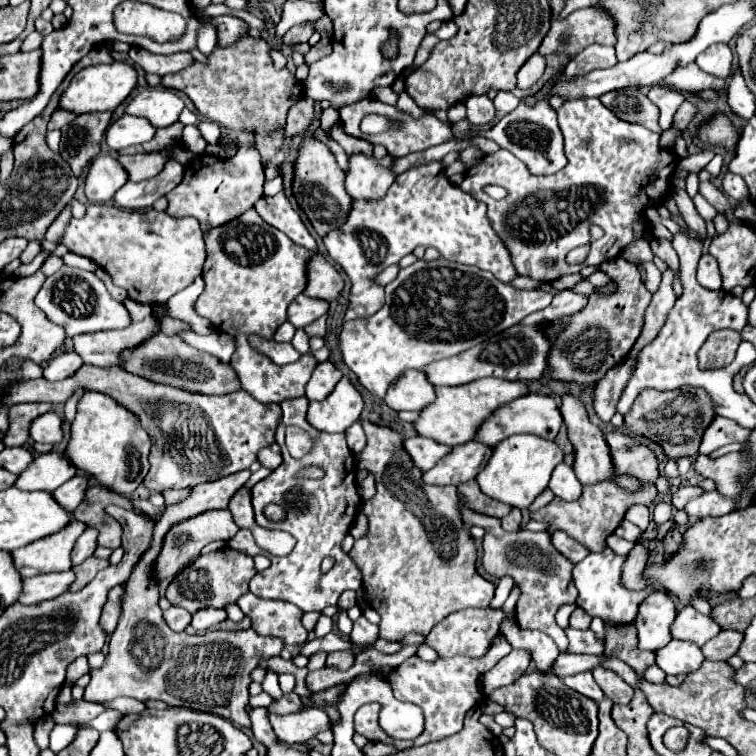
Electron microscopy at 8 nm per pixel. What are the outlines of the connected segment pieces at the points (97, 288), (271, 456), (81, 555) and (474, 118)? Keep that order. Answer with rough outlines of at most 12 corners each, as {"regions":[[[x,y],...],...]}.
{"regions":[[[62,266],[36,296],[68,336],[130,316],[88,270]],[[276,443],[262,448],[257,455],[261,466],[275,470],[282,463]],[[86,528],[72,548],[72,566],[96,550],[96,530]],[[488,96],[466,100],[472,126],[490,124],[496,106]]]}

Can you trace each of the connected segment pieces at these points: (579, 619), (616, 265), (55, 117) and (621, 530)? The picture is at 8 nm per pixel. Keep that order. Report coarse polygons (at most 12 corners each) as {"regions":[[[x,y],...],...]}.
{"regions":[[[582,608],[570,616],[570,626],[576,630],[588,630],[592,616]],[[638,266],[599,268],[614,294],[542,324],[550,380],[598,384],[652,300]],[[60,110],[52,114],[48,130],[70,124],[76,116]],[[624,519],[614,533],[635,542],[641,530]]]}

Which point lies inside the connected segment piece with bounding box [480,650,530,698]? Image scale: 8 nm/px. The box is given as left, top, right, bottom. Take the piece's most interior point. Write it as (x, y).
(512, 666)

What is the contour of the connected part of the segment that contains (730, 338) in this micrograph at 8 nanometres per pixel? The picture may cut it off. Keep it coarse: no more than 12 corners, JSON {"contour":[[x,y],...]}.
{"contour":[[720,330],[700,348],[702,368],[734,360],[739,332]]}

